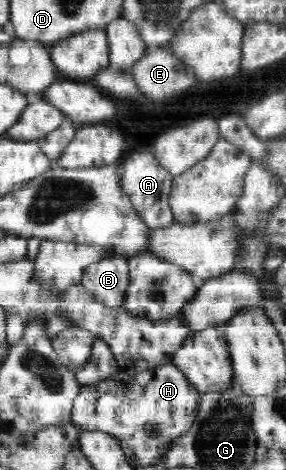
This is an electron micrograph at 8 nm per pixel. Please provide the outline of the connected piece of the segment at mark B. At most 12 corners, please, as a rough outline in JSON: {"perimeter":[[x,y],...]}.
{"perimeter":[[128,259],[92,263],[81,285],[103,305],[124,307]]}

